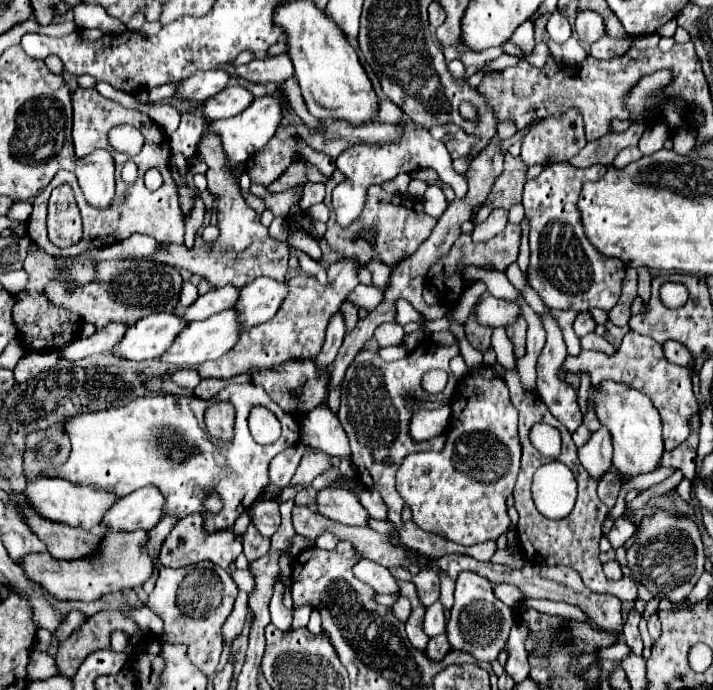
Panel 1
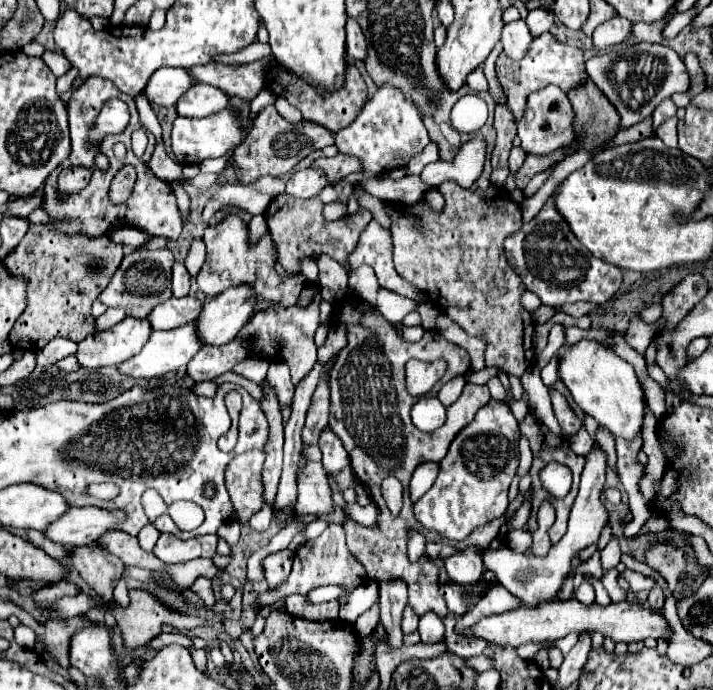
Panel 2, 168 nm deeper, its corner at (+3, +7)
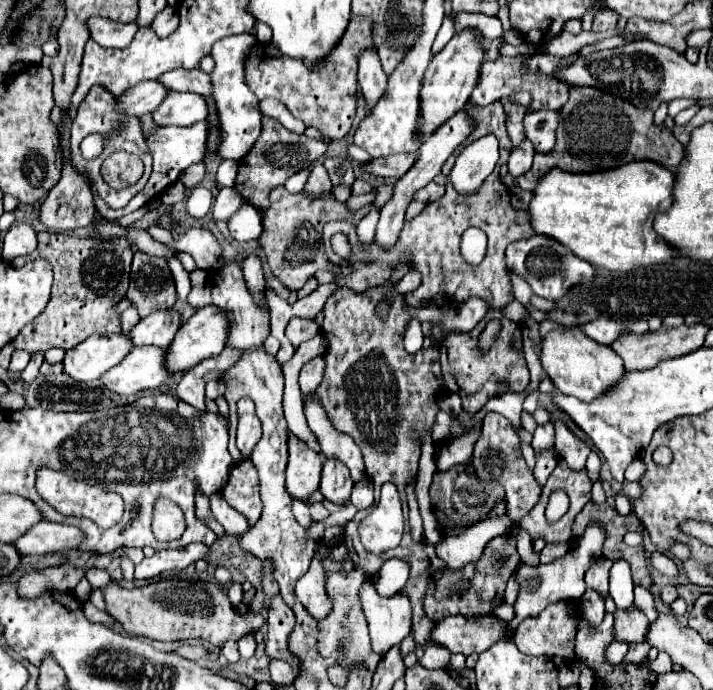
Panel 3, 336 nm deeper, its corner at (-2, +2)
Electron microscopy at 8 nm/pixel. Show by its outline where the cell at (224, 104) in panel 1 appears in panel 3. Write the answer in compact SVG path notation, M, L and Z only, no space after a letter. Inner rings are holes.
M170 91L160 109L152 115L160 125L194 125L208 117L208 103L196 93Z

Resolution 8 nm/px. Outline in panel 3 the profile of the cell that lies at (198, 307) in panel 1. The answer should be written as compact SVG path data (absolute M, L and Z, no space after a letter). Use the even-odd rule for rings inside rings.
M160 309L144 317L128 335L134 345L158 345L168 347L176 331L182 327L182 315L176 309Z

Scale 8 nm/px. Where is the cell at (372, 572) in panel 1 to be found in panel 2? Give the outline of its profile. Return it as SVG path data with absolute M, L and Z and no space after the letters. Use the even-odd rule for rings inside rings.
M399 580L379 582L379 606L381 606L381 626L387 634L387 642L391 648L403 646L401 632L401 616L407 604L407 586Z

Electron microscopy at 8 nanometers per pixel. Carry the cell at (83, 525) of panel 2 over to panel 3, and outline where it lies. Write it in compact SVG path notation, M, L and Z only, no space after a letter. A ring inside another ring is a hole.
M40 521L40 525L28 529L28 533L20 537L20 541L14 541L14 545L26 557L26 555L46 555L56 551L58 553L80 551L82 541L84 533L74 525Z

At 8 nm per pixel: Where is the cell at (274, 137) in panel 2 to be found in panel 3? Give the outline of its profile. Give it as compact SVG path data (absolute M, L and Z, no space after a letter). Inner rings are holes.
M262 117L262 133L258 137L258 141L254 143L254 147L248 151L246 157L240 159L240 167L238 167L238 177L236 177L236 189L258 209L266 209L268 207L268 195L274 187L284 185L284 181L302 171L308 169L312 161L316 161L318 157L322 157L326 153L328 145L322 139L310 139L306 135L296 135L292 131L288 131L284 125L280 125L280 121L272 119L272 117Z

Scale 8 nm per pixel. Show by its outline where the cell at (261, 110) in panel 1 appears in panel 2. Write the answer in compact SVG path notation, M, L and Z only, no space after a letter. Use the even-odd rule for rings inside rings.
M229 108L205 118L177 116L171 130L171 148L177 162L183 166L199 164L201 160L207 158L221 158L241 142L243 142L243 126L239 124L239 110L229 110Z

